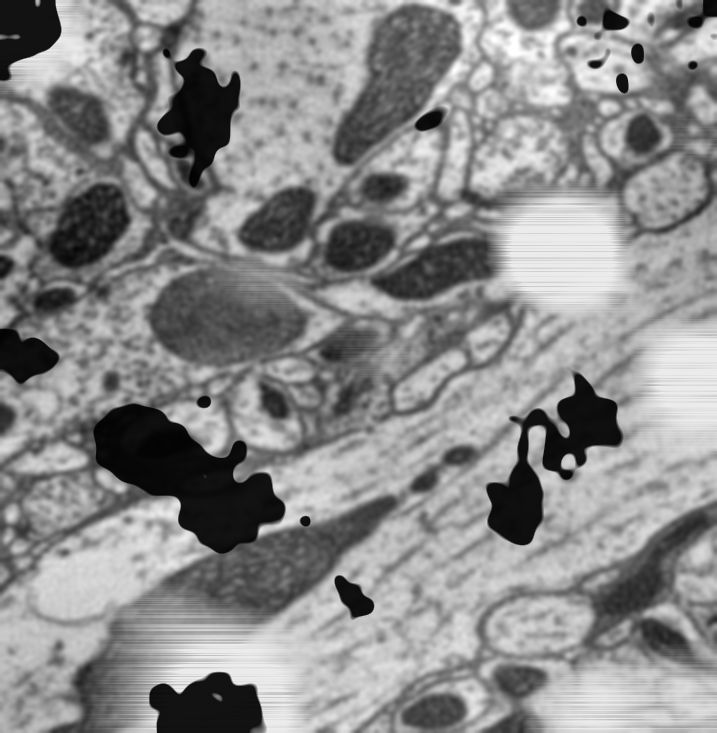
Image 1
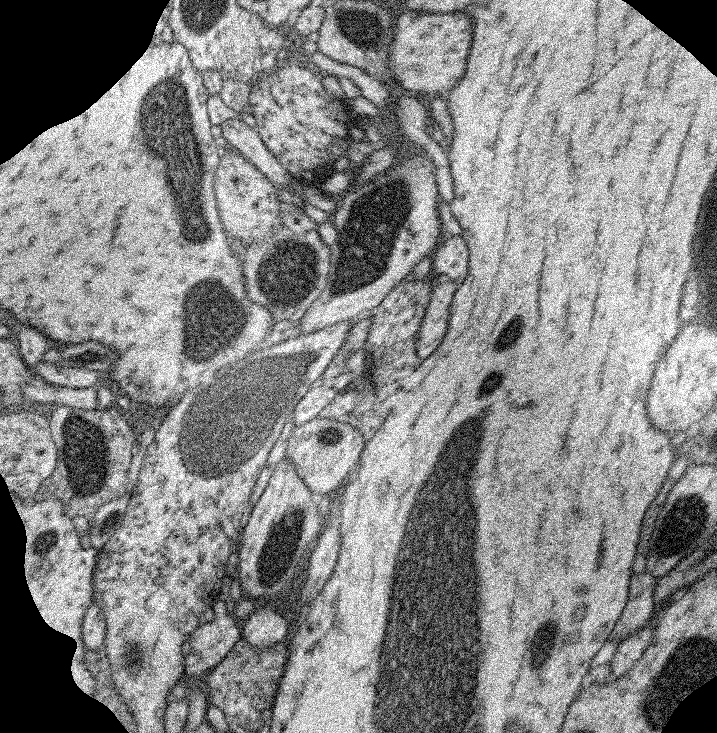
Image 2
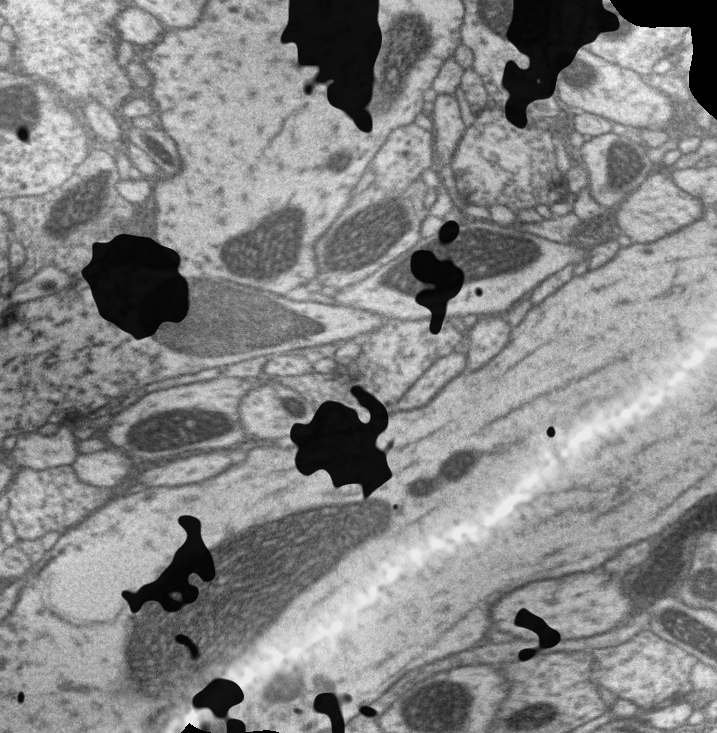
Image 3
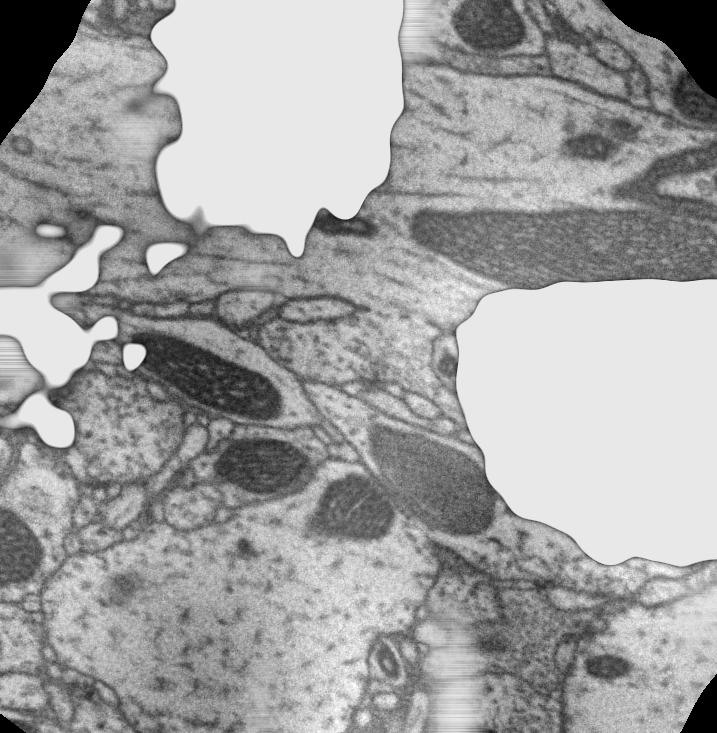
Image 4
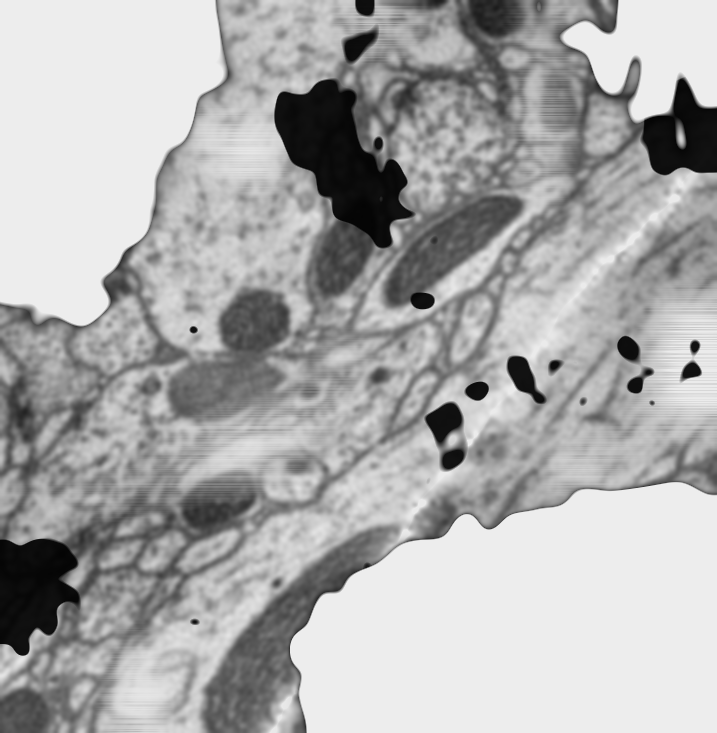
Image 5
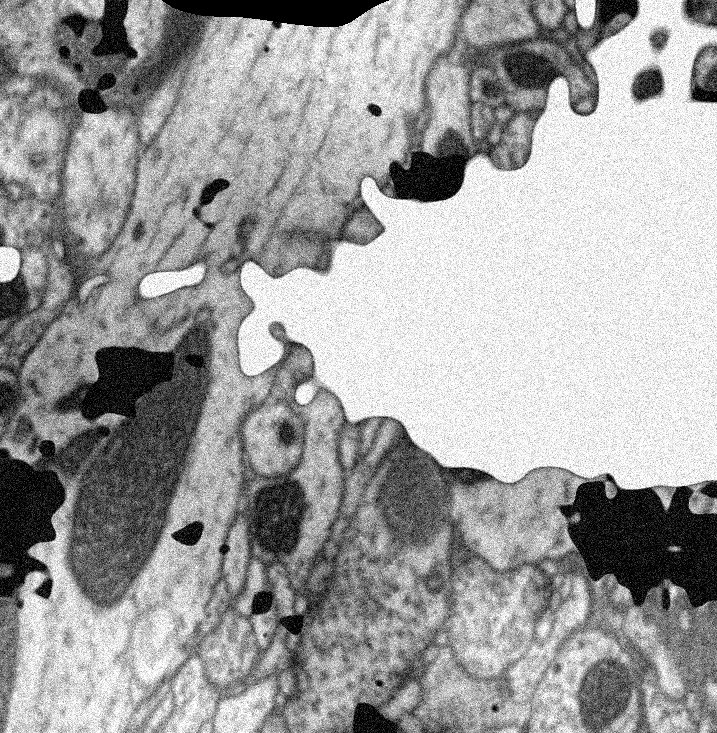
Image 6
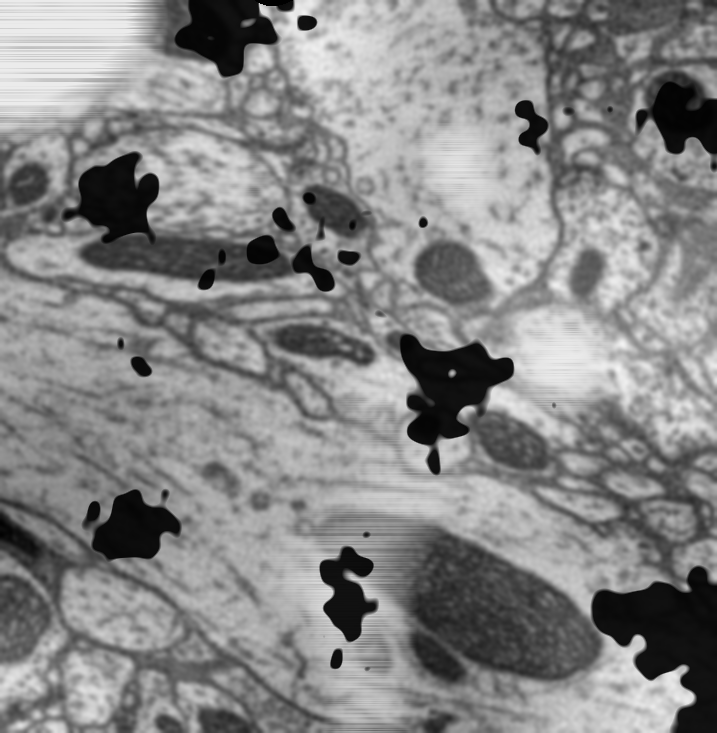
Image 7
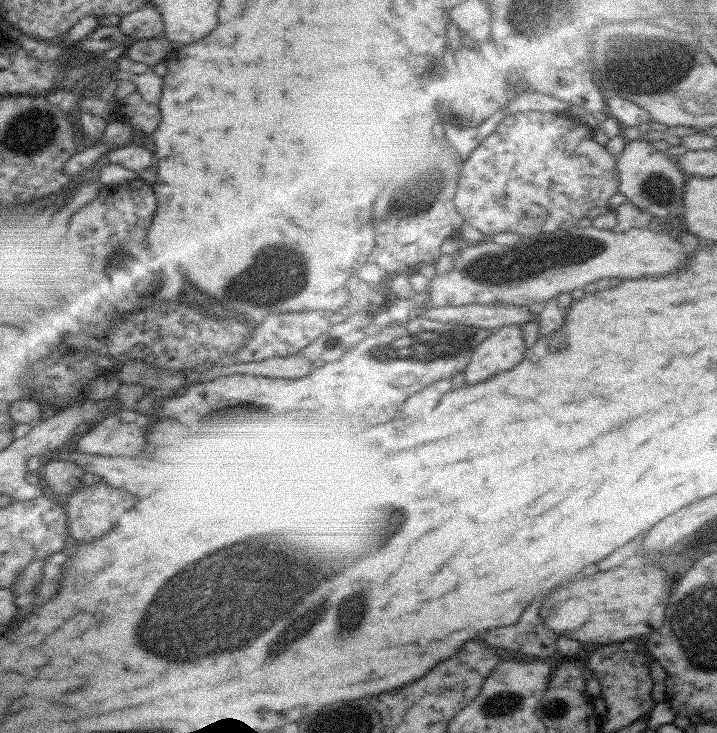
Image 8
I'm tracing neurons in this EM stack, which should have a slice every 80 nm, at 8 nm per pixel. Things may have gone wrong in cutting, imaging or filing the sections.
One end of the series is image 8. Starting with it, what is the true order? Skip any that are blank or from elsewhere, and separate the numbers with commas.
8, 7, 6, 5, 4, 3, 2, 1

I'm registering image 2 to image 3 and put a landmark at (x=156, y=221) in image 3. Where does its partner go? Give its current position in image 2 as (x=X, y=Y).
(x=132, y=401)

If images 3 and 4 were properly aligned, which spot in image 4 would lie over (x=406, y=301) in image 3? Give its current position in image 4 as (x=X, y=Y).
(x=287, y=389)

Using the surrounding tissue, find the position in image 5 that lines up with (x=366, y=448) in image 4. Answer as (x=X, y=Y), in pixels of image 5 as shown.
(x=288, y=360)

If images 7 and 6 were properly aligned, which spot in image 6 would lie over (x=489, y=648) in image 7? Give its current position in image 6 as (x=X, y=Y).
(x=98, y=484)

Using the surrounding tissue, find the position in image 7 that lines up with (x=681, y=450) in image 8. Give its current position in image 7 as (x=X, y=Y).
(x=16, y=445)

